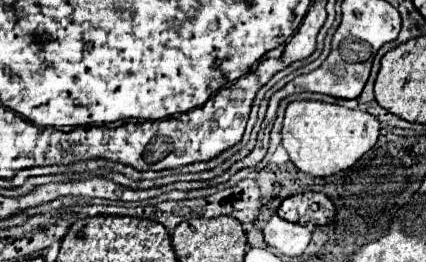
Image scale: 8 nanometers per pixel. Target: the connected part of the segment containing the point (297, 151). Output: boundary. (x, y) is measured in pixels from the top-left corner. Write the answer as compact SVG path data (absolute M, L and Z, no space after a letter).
M312 100L290 102L282 126L282 146L290 154L292 164L310 176L330 176L348 170L376 144L378 136L380 122L372 114Z

